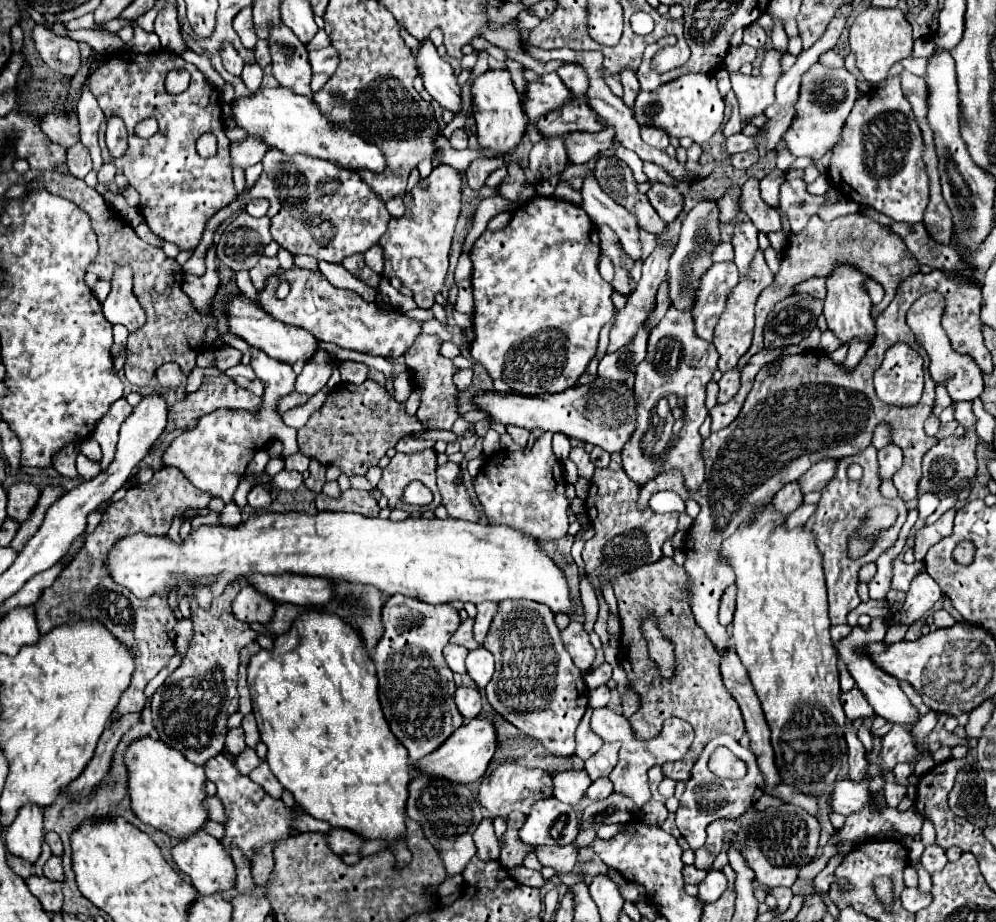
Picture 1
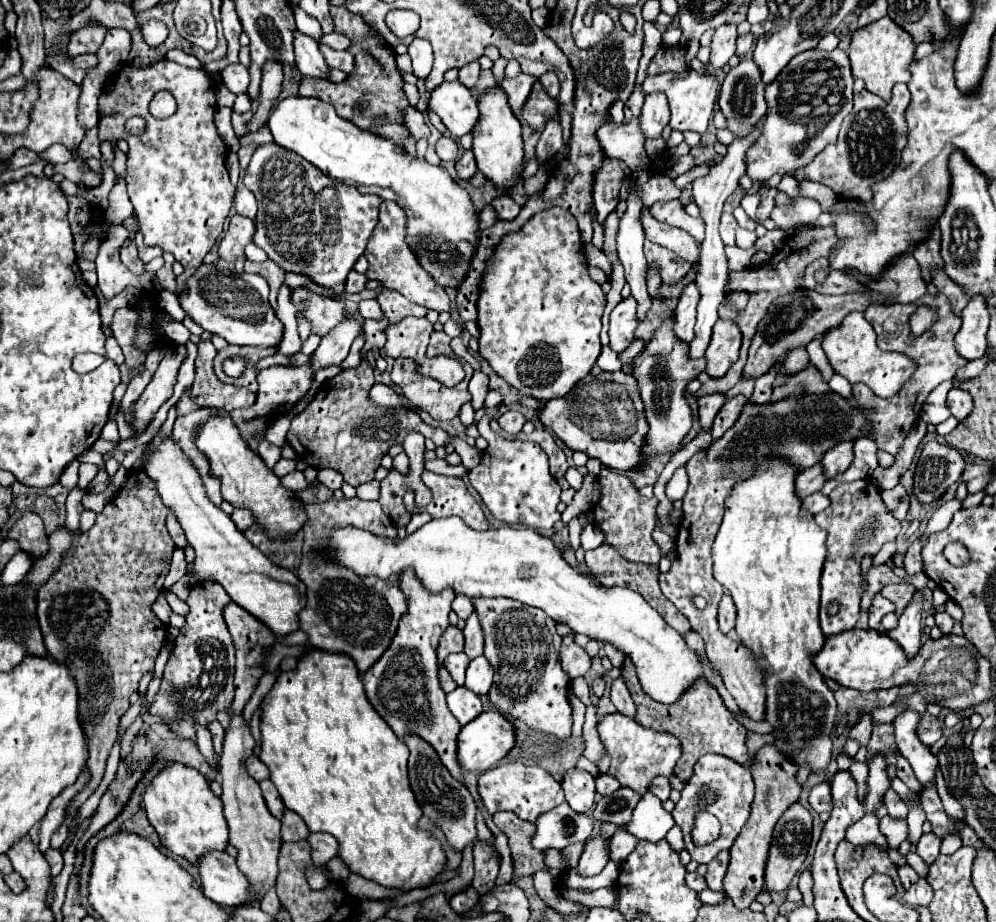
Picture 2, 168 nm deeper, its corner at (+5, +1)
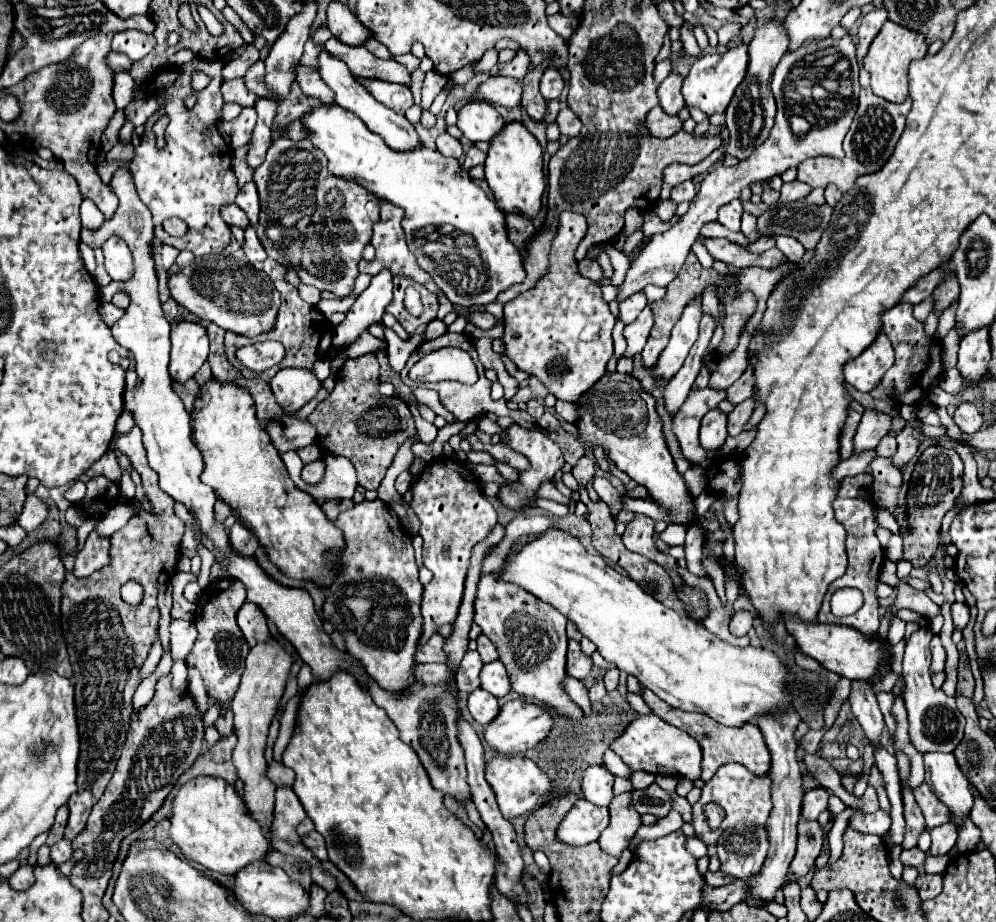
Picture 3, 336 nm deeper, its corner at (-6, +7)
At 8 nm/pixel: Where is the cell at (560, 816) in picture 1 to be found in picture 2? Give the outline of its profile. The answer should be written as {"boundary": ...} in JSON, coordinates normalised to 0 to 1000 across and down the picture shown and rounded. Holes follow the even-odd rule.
{"boundary":[[[568,870],[542,883],[536,892],[538,902],[534,907],[534,918],[546,920],[568,920],[576,913],[586,913],[596,898],[596,892],[588,883],[576,881]]]}

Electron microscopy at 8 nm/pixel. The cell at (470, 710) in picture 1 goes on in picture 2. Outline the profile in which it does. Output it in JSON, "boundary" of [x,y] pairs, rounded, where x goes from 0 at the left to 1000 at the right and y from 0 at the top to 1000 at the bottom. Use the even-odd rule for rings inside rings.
{"boundary":[[[466,744],[464,746],[458,746],[456,751],[452,751],[448,759],[450,759],[452,772],[458,777],[458,781],[464,787],[470,785],[472,781],[476,781],[484,772],[482,757],[476,751],[472,751],[470,746],[466,746]]]}

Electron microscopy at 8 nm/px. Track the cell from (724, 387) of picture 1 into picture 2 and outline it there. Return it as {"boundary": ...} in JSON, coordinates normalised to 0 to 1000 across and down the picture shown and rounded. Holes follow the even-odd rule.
{"boundary":[[[717,425],[717,427],[709,427],[701,434],[701,447],[703,447],[703,460],[705,464],[713,464],[715,462],[715,456],[719,451],[719,447],[727,440],[729,436],[729,430],[723,427],[723,425]]]}

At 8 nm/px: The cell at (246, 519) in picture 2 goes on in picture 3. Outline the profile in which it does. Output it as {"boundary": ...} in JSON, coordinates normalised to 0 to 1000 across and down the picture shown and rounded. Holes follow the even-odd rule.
{"boundary":[[[236,566],[232,577],[230,577],[230,590],[242,603],[254,603],[258,592],[260,592],[256,581],[252,581],[252,575],[244,573],[244,568],[240,568],[240,566]]]}

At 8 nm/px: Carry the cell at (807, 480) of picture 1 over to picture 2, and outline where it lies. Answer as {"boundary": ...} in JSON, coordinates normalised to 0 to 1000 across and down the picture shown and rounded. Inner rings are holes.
{"boundary":[[[845,479],[843,484],[831,488],[825,497],[825,514],[829,521],[843,516],[855,501],[855,479]]]}

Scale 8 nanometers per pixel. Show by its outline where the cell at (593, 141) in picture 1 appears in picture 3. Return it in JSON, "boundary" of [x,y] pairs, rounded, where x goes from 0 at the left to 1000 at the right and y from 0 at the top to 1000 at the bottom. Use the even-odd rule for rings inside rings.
{"boundary":[[[658,115],[652,124],[650,124],[650,132],[648,137],[652,139],[652,143],[658,150],[672,150],[676,145],[680,145],[686,139],[686,130],[682,126],[672,126],[666,121],[664,115]]]}

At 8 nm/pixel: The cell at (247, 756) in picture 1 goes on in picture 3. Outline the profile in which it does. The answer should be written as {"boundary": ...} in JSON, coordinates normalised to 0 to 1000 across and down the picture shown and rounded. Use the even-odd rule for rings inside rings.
{"boundary":[[[274,826],[268,835],[268,844],[280,855],[280,852],[294,852],[296,848],[296,837],[280,826]]]}

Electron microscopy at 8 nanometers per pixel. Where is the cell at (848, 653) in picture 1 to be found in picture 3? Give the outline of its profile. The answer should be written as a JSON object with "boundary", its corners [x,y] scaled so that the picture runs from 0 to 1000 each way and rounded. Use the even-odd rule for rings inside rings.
{"boundary":[[[933,816],[929,824],[929,848],[941,861],[941,866],[955,879],[955,892],[963,900],[977,876],[977,861],[973,846],[961,831],[957,818]]]}

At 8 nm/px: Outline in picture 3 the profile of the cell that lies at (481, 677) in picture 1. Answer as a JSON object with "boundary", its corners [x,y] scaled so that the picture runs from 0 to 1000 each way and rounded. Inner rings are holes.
{"boundary":[[[497,716],[497,718],[485,722],[485,729],[483,729],[483,746],[489,748],[491,753],[495,753],[497,757],[505,757],[513,748],[511,733],[509,733],[509,729],[505,725],[505,718]]]}

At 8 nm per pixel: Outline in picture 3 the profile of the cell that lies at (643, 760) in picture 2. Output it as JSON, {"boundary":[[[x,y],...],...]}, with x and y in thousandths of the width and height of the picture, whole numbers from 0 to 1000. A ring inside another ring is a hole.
{"boundary":[[[658,774],[642,777],[638,783],[630,787],[630,792],[615,803],[613,813],[634,833],[634,835],[648,835],[654,839],[664,842],[678,842],[678,844],[692,844],[700,846],[704,842],[704,809],[686,792],[670,785]]]}

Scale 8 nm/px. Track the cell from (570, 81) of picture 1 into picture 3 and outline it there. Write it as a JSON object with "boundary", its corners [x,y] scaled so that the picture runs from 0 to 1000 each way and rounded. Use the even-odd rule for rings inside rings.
{"boundary":[[[549,74],[545,85],[543,85],[543,93],[541,93],[543,102],[547,108],[555,108],[555,106],[561,106],[563,98],[565,98],[565,85],[561,80],[559,74]]]}

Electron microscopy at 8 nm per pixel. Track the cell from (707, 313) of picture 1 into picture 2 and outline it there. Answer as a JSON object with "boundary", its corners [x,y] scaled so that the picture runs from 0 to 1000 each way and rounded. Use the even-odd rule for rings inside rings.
{"boundary":[[[693,306],[679,330],[679,349],[677,349],[677,360],[681,367],[687,371],[695,371],[697,367],[697,349],[699,349],[699,334],[703,328],[703,317],[697,306]]]}

